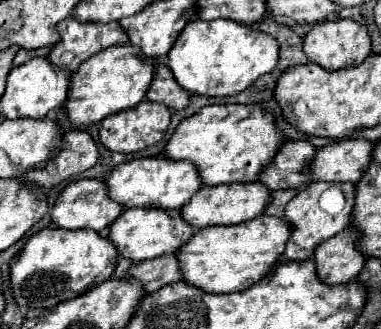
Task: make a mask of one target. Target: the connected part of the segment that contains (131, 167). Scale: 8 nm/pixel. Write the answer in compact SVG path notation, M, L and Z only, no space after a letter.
M141 157L125 161L115 167L107 179L109 195L113 195L113 199L123 207L181 209L201 189L201 185L201 175L191 161L173 161L167 157Z

